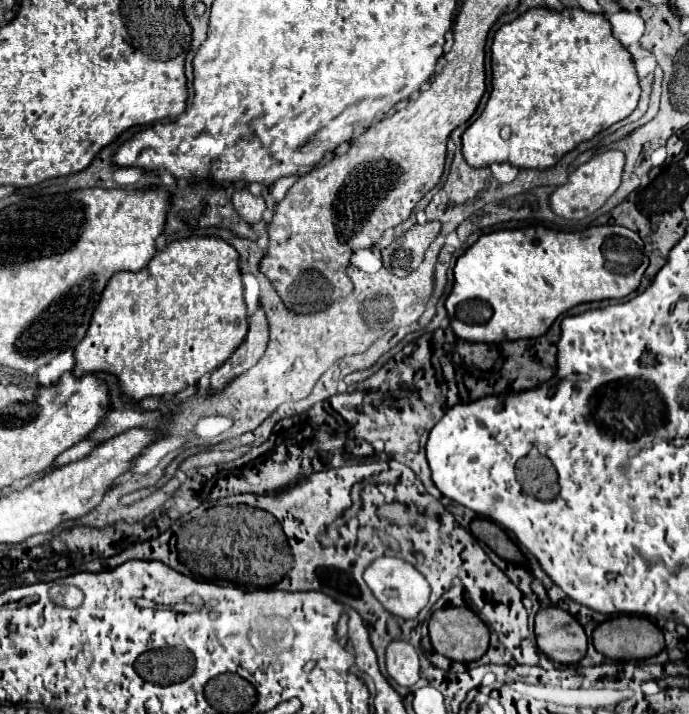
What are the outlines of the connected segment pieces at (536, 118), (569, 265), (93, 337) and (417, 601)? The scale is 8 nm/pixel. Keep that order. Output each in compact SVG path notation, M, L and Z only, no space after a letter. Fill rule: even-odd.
M532 8L532 10L524 12L522 16L518 16L514 22L504 24L502 28L498 28L496 34L494 34L494 42L492 42L490 50L492 50L492 92L490 92L490 100L486 102L486 108L484 108L482 116L462 134L462 156L474 168L490 166L494 162L508 162L516 168L548 170L566 152L576 148L580 142L592 140L598 132L602 132L602 130L610 128L612 124L624 120L626 116L630 116L636 110L636 104L638 104L638 98L640 98L636 68L634 68L630 52L612 36L612 28L610 28L604 14L592 14L592 12L586 12L582 8L566 8L562 12L550 10L550 8Z
M542 226L482 234L454 266L454 286L444 302L454 334L472 344L512 342L542 336L566 310L596 300L620 300L632 294L648 268L642 238L622 226L592 226L582 232L554 232Z
M210 236L170 242L140 272L120 272L112 276L100 296L84 340L74 348L74 376L84 372L108 372L116 376L122 394L136 402L148 396L174 396L196 384L204 374L220 368L246 338L248 320L240 278L238 252L224 240Z
M380 556L376 558L364 572L364 580L374 596L382 602L386 610L400 618L416 618L418 612L428 604L430 598L430 584L428 580L406 560L394 556Z

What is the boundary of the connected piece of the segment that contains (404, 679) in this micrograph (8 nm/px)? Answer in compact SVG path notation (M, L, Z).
M392 641L385 651L386 670L400 686L414 686L420 678L418 651L407 641Z

